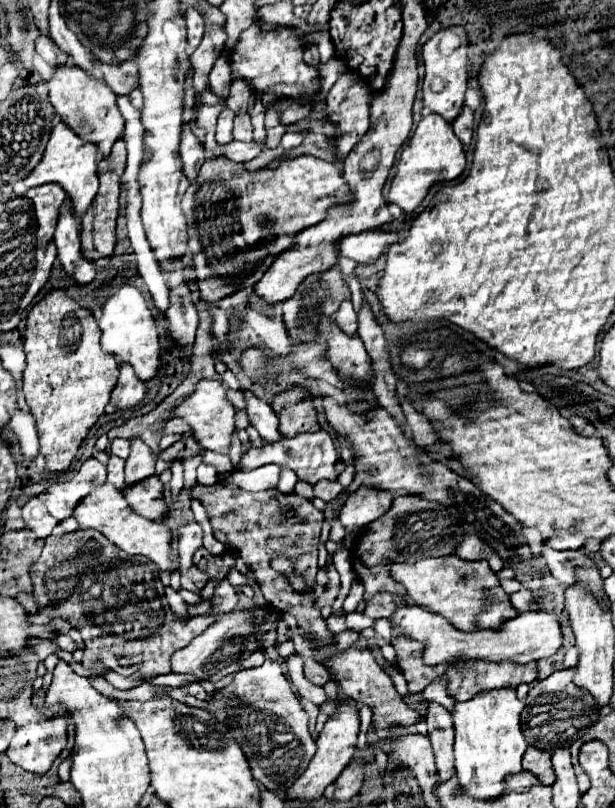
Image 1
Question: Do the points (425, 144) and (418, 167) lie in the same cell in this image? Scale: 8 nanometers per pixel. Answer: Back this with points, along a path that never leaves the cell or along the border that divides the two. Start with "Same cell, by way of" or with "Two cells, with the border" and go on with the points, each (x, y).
Same cell, by way of (421, 154)

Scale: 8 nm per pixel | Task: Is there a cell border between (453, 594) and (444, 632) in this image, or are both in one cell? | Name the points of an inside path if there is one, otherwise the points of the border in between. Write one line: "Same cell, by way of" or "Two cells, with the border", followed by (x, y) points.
Two cells, with the border (409, 604), (426, 608), (433, 614), (443, 616), (457, 630), (462, 630), (463, 632), (499, 629), (502, 627), (503, 622), (518, 616), (518, 613)

